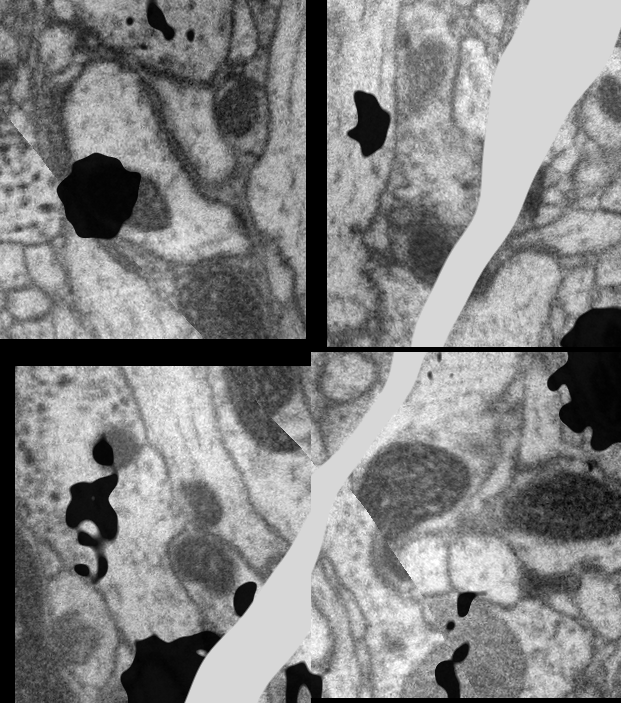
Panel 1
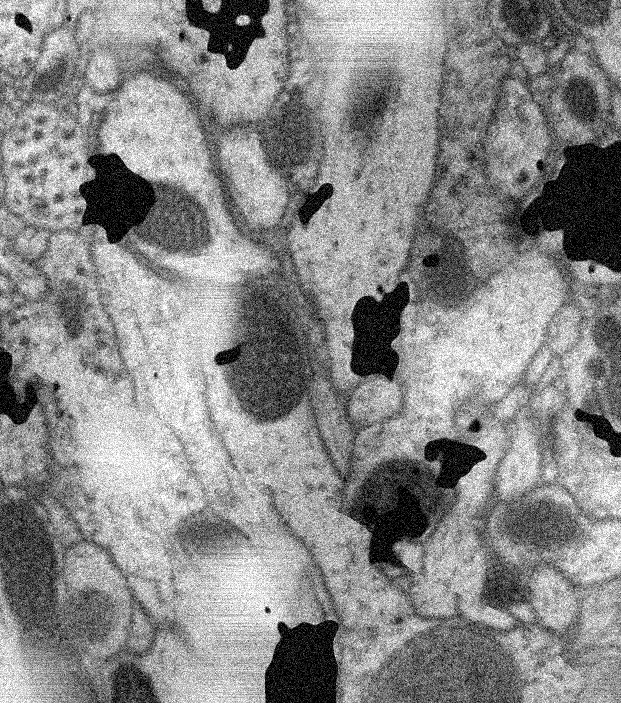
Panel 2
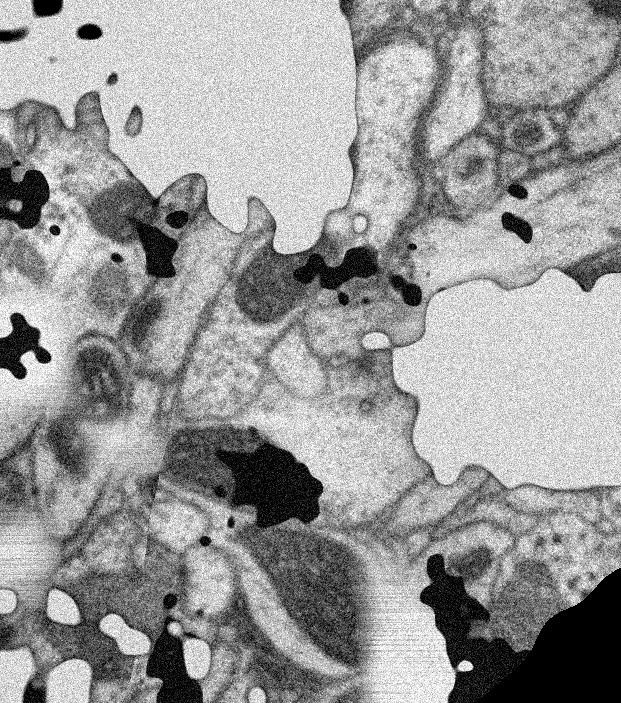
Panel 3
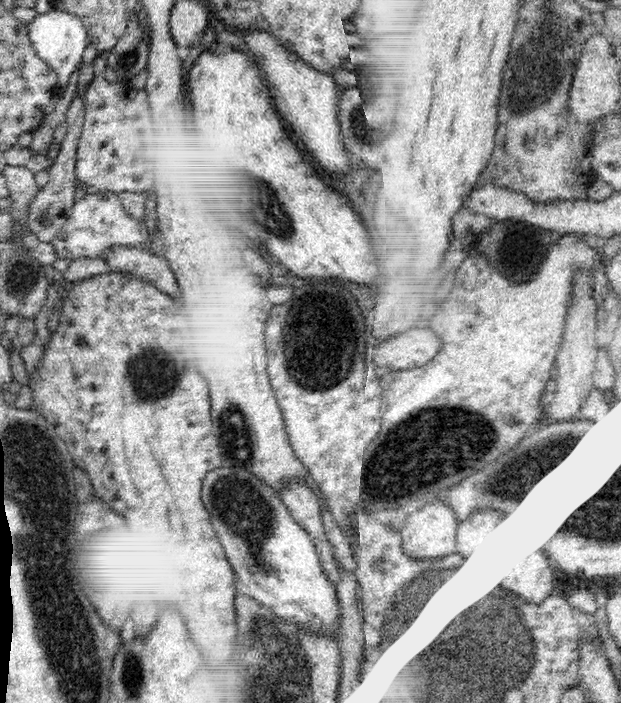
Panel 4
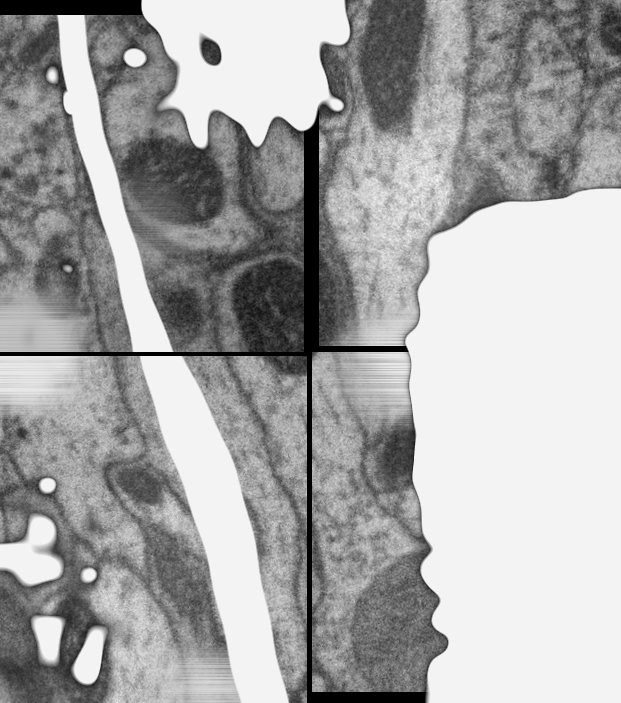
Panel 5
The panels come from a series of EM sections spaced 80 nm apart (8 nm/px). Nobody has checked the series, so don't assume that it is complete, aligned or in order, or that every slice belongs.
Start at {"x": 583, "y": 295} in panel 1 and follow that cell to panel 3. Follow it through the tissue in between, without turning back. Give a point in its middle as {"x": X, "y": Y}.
{"x": 526, "y": 494}

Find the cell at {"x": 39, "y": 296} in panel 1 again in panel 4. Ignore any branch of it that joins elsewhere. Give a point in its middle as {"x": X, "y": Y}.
{"x": 141, "y": 263}

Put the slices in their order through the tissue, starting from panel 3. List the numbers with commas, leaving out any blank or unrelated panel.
3, 4, 1, 2, 5

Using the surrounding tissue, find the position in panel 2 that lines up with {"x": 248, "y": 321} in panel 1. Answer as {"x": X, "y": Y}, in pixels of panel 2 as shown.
{"x": 283, "y": 352}

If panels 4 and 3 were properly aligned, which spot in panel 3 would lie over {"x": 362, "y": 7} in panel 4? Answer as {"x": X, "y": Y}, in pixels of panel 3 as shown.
{"x": 530, "y": 116}

